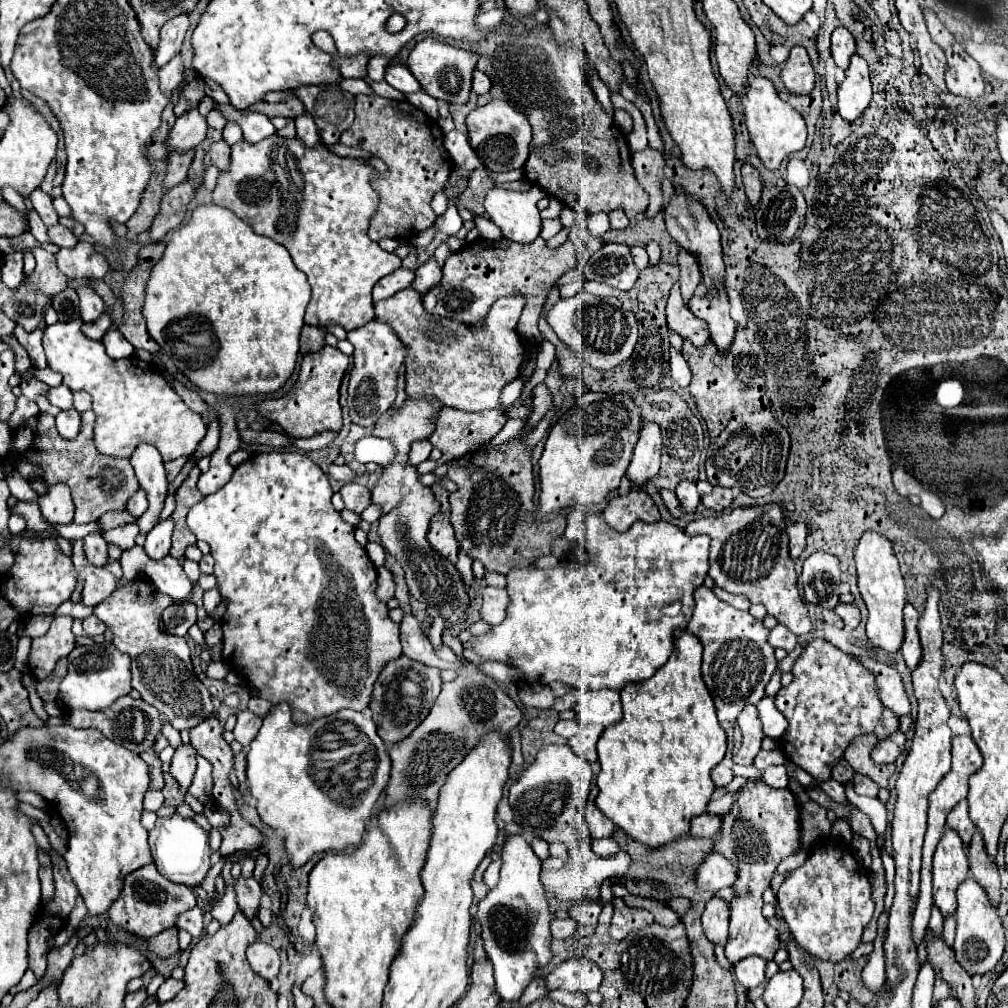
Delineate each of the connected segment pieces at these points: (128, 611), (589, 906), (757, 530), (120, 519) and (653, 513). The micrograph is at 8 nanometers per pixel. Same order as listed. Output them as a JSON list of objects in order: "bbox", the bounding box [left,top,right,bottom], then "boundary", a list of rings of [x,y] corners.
[{"bbox":[94,580,214,730],"boundary":[[[138,580],[134,586],[126,584],[124,588],[116,588],[112,592],[110,598],[106,598],[104,602],[100,602],[94,608],[94,614],[112,628],[114,632],[114,644],[118,646],[118,650],[130,654],[132,658],[132,688],[136,688],[142,694],[142,700],[148,702],[150,706],[158,708],[160,714],[166,716],[166,720],[176,728],[176,730],[184,730],[184,728],[194,728],[198,722],[210,718],[214,714],[212,708],[212,700],[210,700],[210,692],[206,690],[204,684],[200,684],[200,680],[194,674],[192,662],[190,662],[190,648],[186,644],[184,638],[180,636],[166,636],[158,630],[158,622],[160,622],[160,614],[166,606],[170,606],[174,600],[170,596],[160,594],[148,580]]]},{"bbox":[570,902,602,936],"boundary":[[[578,902],[570,908],[570,918],[576,922],[578,932],[582,936],[590,936],[596,930],[600,912],[602,912],[600,902]]]},{"bbox":[686,504,812,636],"boundary":[[[778,504],[734,508],[724,514],[700,518],[690,522],[686,532],[690,536],[708,534],[712,538],[708,576],[716,582],[716,586],[732,594],[742,594],[754,604],[764,604],[768,614],[796,636],[810,632],[812,624],[796,584],[794,562],[788,554],[786,524],[782,520],[782,510]]]},{"bbox":[98,510,136,532],"boundary":[[[122,510],[122,512],[110,512],[110,514],[104,514],[98,522],[102,524],[102,532],[106,532],[106,530],[110,530],[110,528],[124,526],[124,524],[128,524],[128,522],[136,522],[136,518],[130,516],[128,510]]]},{"bbox":[604,488,660,532],"boundary":[[[634,488],[628,496],[612,498],[604,510],[604,518],[610,528],[626,532],[634,522],[656,522],[660,512],[654,500],[640,488]]]}]

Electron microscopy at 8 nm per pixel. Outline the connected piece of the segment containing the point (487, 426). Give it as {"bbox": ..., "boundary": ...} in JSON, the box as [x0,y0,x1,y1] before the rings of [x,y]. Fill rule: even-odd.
{"bbox":[418,408,506,474],"boundary":[[[448,408],[440,412],[438,416],[438,424],[436,424],[436,430],[434,434],[428,438],[430,444],[434,448],[438,448],[442,452],[442,458],[440,460],[426,460],[422,464],[418,464],[418,472],[420,474],[428,474],[432,470],[436,470],[440,464],[446,464],[450,460],[456,460],[456,458],[462,458],[470,452],[474,452],[478,446],[490,442],[504,426],[506,422],[506,416],[502,412],[496,412],[496,410],[484,410],[484,412],[462,412],[462,410],[454,410],[454,408]]]}

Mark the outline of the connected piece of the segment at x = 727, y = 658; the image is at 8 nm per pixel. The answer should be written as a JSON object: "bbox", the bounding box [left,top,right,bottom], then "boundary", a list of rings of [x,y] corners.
{"bbox":[686,586,778,722],"boundary":[[[700,586],[694,592],[696,608],[686,626],[686,630],[704,646],[702,660],[702,678],[706,688],[710,690],[720,722],[736,722],[738,714],[746,704],[758,704],[764,696],[764,688],[770,682],[778,662],[774,656],[774,648],[768,644],[770,630],[756,620],[746,610],[736,610],[734,606],[716,598],[716,594]]]}

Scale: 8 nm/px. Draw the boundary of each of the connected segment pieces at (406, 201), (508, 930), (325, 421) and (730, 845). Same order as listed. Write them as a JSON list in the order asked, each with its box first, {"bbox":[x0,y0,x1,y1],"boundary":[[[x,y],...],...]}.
[{"bbox":[340,94,452,242],"boundary":[[[360,94],[360,96],[356,96],[356,120],[342,134],[340,144],[364,148],[372,156],[384,160],[390,170],[388,174],[378,174],[378,178],[374,178],[374,186],[380,194],[380,206],[378,206],[378,212],[370,220],[370,230],[368,230],[370,238],[374,238],[376,242],[382,238],[396,238],[396,240],[406,238],[406,236],[414,238],[418,232],[422,232],[434,224],[436,214],[430,206],[432,196],[446,186],[450,172],[452,172],[450,154],[444,148],[444,134],[436,120],[426,116],[422,110],[412,106],[408,100],[390,100],[390,98],[382,98],[382,96],[374,96],[374,94],[372,96]]]},{"bbox":[476,836,552,1002],"boundary":[[[506,836],[506,842],[502,846],[500,882],[486,894],[486,898],[478,902],[476,918],[482,926],[484,950],[494,964],[496,990],[504,1000],[516,1002],[526,990],[526,986],[532,982],[534,972],[548,964],[552,956],[552,916],[546,904],[544,888],[540,884],[540,860],[522,836]]]},{"bbox":[260,346,348,438],"boundary":[[[324,346],[320,352],[304,354],[300,376],[292,390],[278,400],[264,400],[260,404],[260,414],[268,420],[280,424],[294,438],[310,438],[324,430],[340,430],[342,428],[342,408],[338,404],[340,398],[340,382],[348,368],[348,356],[342,354],[334,346]]]},{"bbox":[716,780,800,964],"boundary":[[[752,780],[742,786],[732,810],[724,814],[720,834],[716,836],[716,852],[726,856],[738,866],[738,880],[734,882],[736,898],[730,902],[730,936],[726,942],[726,958],[730,964],[740,962],[746,956],[762,956],[772,960],[780,948],[778,932],[762,916],[762,892],[770,886],[778,862],[798,850],[800,842],[800,814],[794,794],[788,788],[774,790],[760,780]]]}]

